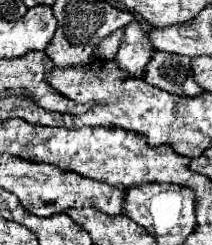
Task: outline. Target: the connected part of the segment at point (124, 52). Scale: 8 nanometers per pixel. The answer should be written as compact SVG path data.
M132 21L130 25L126 25L126 33L122 39L122 45L116 53L116 63L120 69L130 71L134 77L142 77L144 69L152 57L154 49L146 37L146 33L142 31L138 21Z

